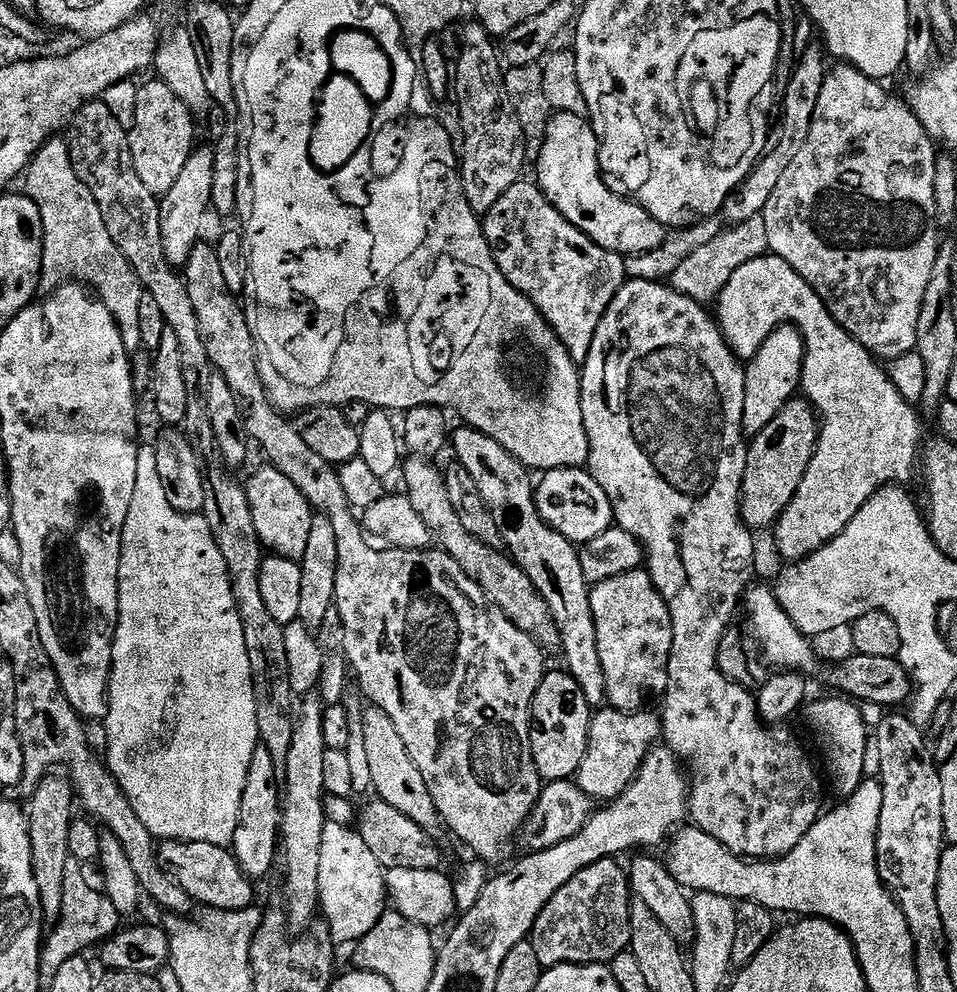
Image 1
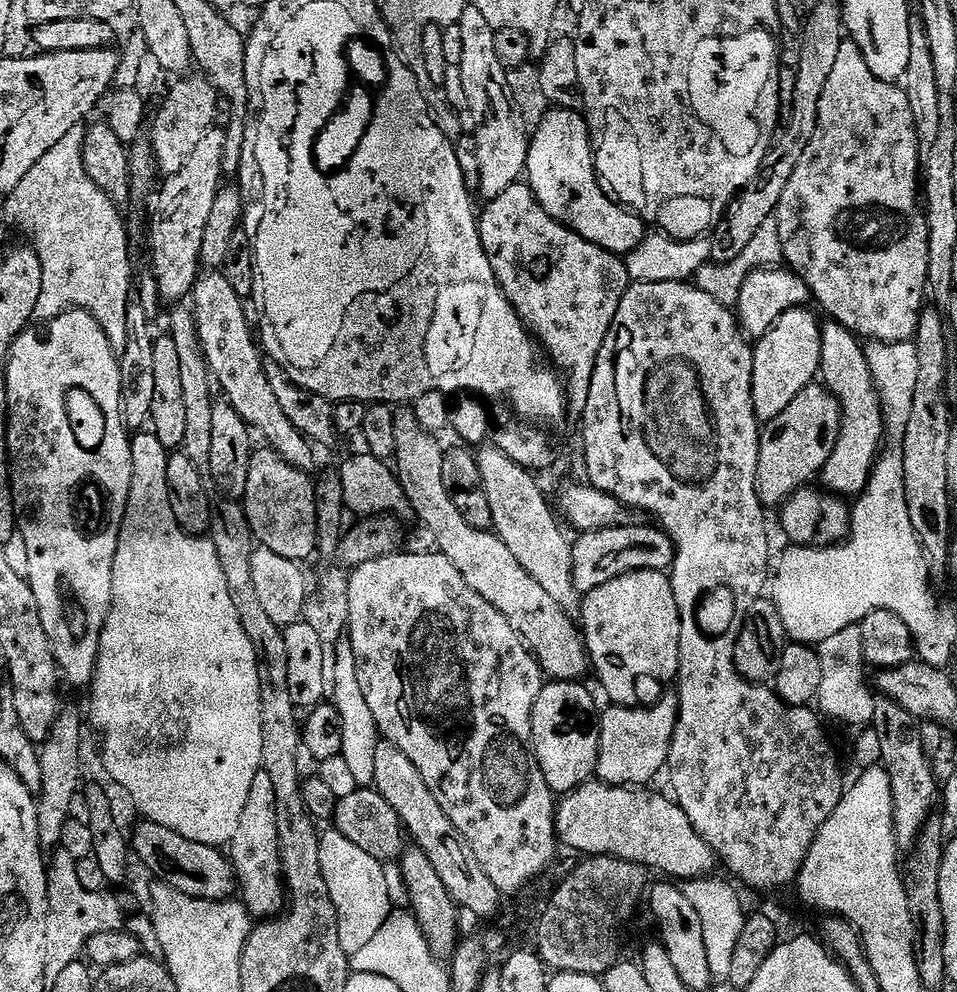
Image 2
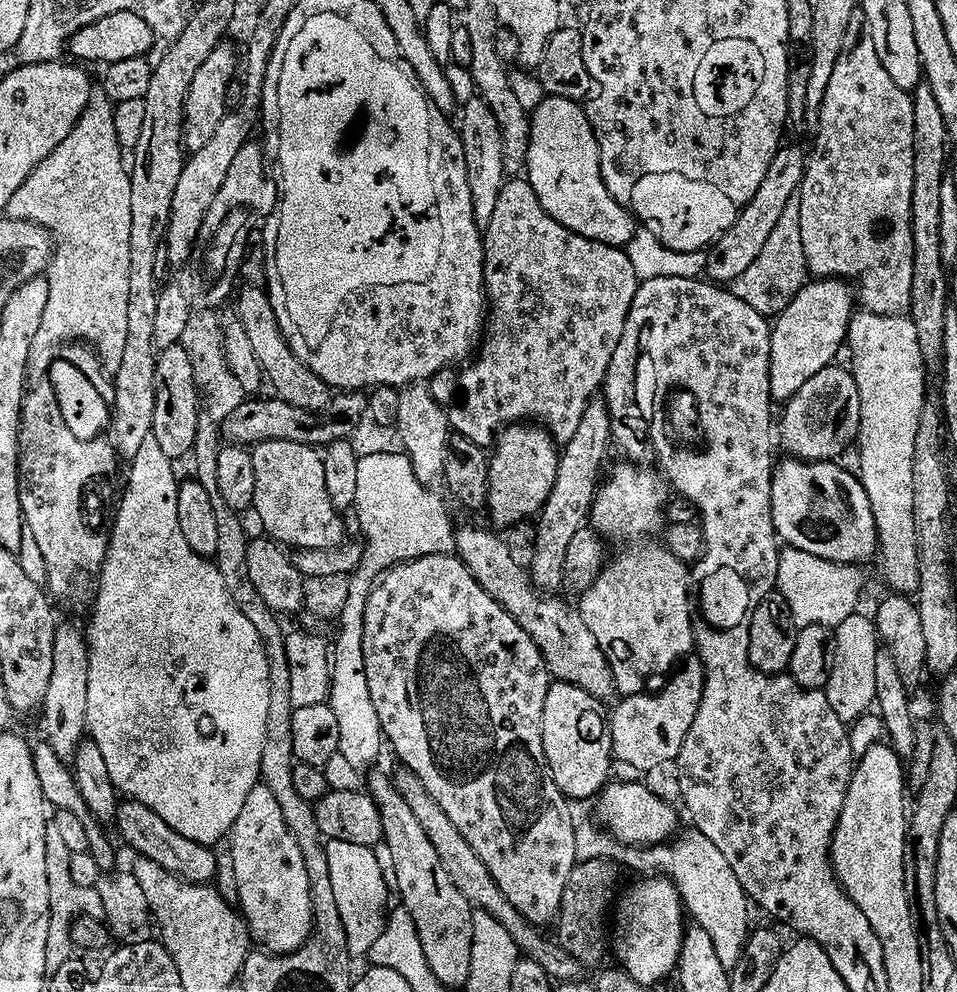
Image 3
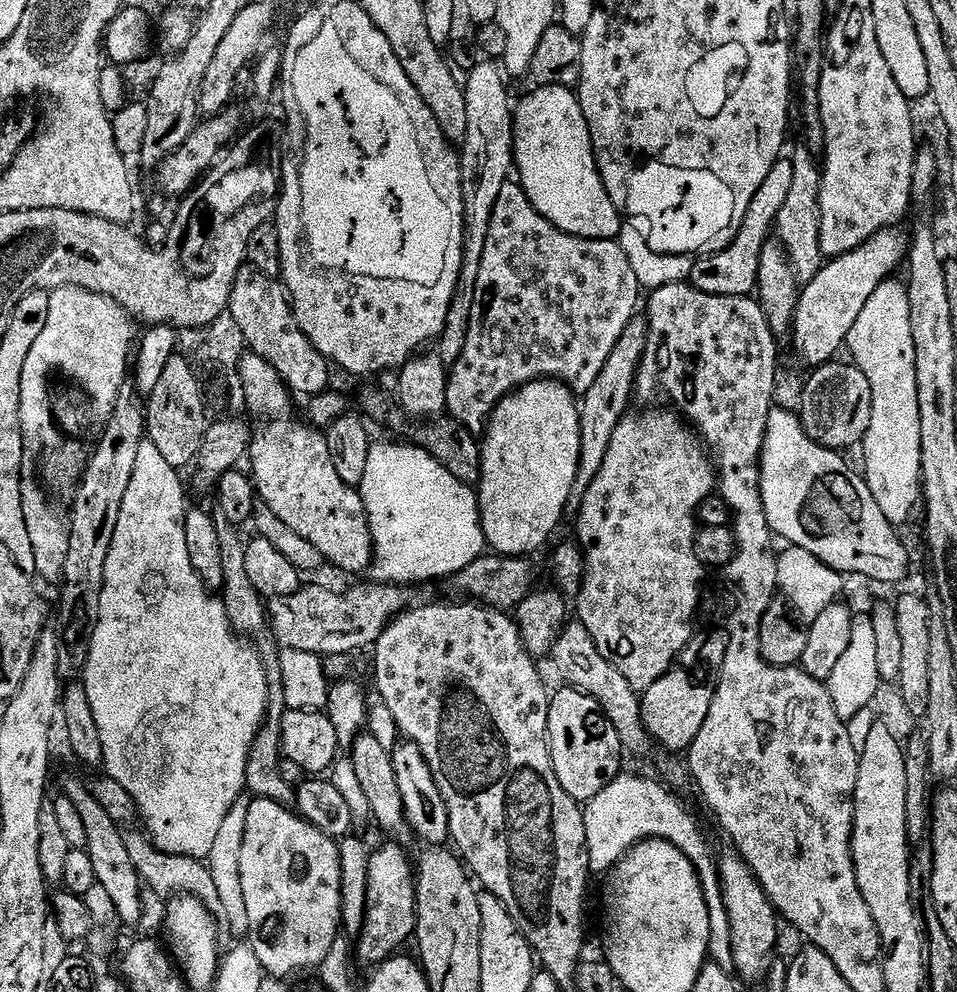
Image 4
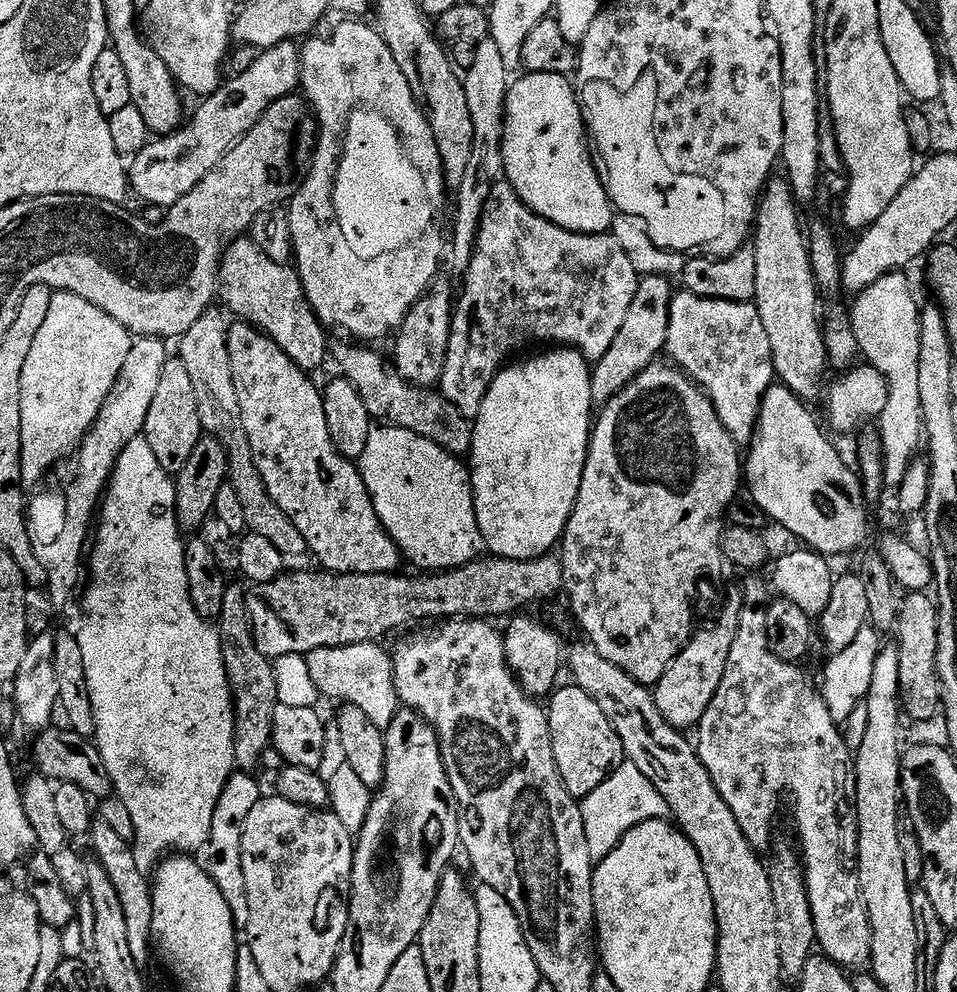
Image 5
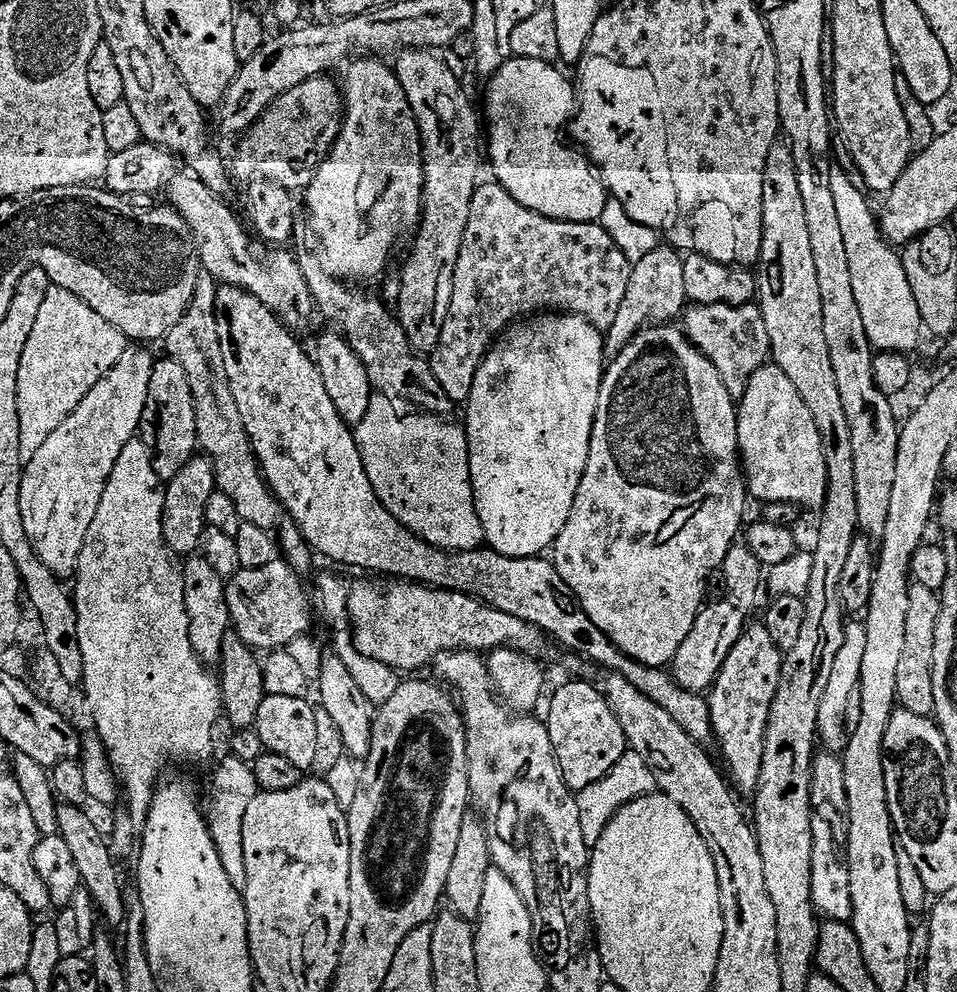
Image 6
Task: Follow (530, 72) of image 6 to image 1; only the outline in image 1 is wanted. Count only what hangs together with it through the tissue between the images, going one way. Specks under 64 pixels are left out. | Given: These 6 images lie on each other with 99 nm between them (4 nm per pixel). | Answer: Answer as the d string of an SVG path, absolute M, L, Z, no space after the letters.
M556 112L548 124L546 138L542 150L538 153L540 160L536 164L536 176L540 188L554 207L567 218L582 234L586 234L595 244L602 246L607 252L616 252L625 258L646 254L650 250L658 250L666 239L665 225L658 223L647 213L635 199L625 198L619 191L608 189L609 181L600 171L600 137L597 129L588 125L589 121L578 114Z

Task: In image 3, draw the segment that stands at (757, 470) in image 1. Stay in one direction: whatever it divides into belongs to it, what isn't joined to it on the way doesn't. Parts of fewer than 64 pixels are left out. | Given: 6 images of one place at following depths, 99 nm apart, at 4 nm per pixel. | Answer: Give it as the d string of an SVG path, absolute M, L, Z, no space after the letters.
M833 366L814 374L794 398L783 405L784 417L778 420L778 444L788 451L789 457L809 462L832 462L848 447L857 443L860 434L860 417L865 415L864 404L860 401L858 386L847 367Z

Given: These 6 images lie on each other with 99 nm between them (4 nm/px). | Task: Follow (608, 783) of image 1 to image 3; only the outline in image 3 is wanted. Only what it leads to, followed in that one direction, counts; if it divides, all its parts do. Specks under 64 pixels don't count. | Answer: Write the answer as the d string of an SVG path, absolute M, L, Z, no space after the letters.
M700 666L680 671L671 673L672 681L661 692L653 696L641 694L623 697L613 712L611 709L612 750L619 763L621 760L636 772L652 772L663 764L671 765L680 756L682 742L686 742L686 734L690 734L690 726L694 726L694 718L698 718L708 677Z

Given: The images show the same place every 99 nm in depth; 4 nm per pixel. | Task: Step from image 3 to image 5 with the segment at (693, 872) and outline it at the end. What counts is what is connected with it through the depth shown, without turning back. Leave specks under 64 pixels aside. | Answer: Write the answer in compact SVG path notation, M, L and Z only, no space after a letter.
M624 763L612 771L589 796L579 801L582 826L586 832L586 846L593 862L605 860L620 844L620 839L633 828L647 820L663 820L669 815L668 803L662 794L638 770L638 766Z

